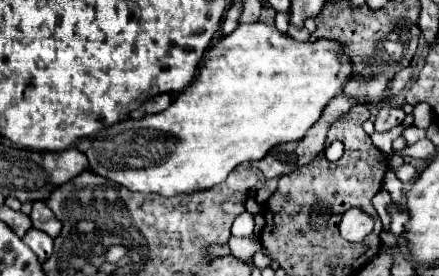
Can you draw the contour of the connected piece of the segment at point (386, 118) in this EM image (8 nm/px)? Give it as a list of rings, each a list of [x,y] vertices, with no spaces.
[[[381,107],[375,121],[375,131],[389,131],[395,125],[401,125],[405,119],[405,111],[401,107]]]

